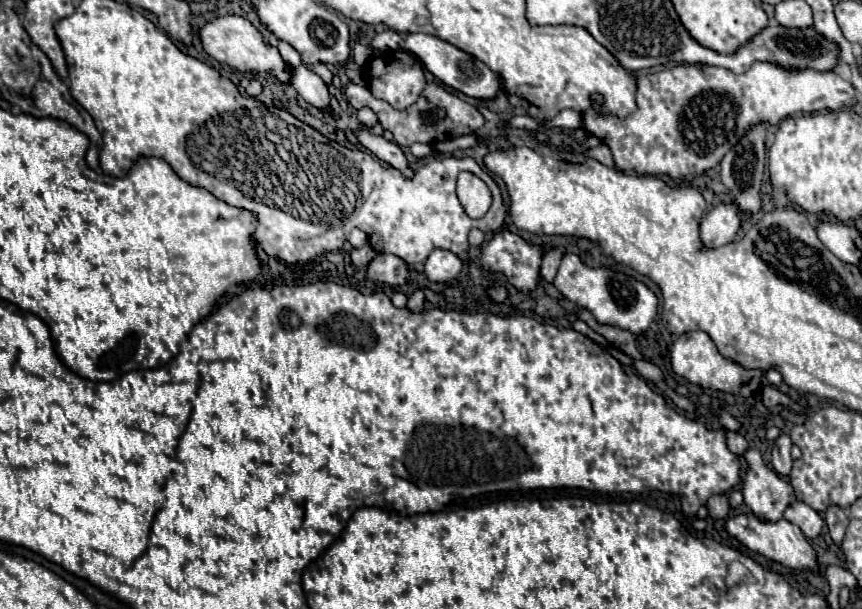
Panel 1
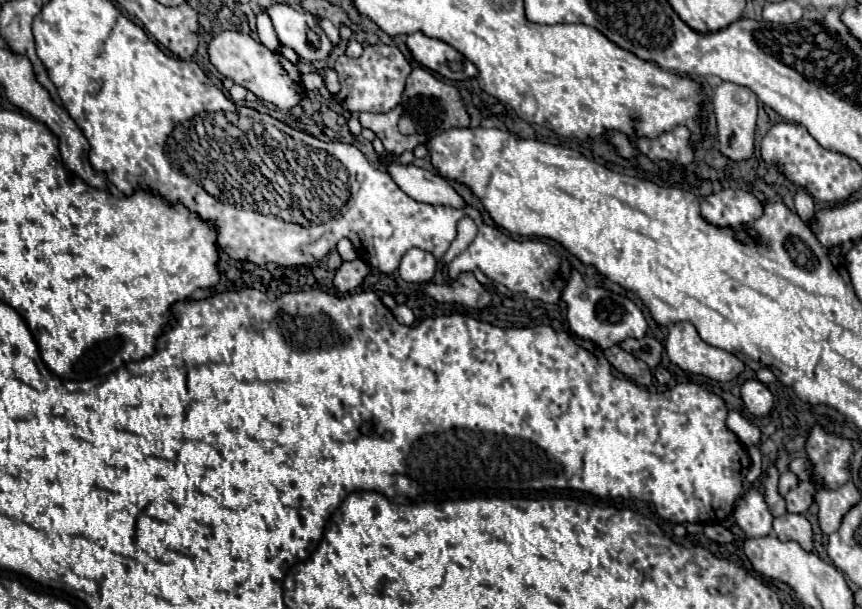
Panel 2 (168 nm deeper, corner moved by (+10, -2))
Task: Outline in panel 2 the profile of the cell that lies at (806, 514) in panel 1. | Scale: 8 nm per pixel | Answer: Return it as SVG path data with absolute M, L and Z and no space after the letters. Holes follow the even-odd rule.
M786 513L774 519L774 533L780 541L796 541L804 551L812 551L812 527L804 515Z

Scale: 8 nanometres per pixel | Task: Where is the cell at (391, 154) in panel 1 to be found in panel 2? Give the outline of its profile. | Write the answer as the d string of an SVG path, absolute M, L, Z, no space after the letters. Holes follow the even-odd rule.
M390 163L388 173L390 177L394 177L396 185L414 201L430 205L448 205L456 209L466 207L464 197L446 179L432 171L424 171L414 165Z

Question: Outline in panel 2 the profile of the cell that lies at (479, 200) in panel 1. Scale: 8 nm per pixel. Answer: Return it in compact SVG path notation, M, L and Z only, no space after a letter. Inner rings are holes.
M465 216L458 222L457 237L451 243L448 253L442 257L442 265L448 265L456 255L466 250L466 247L472 243L474 235L476 235L476 224L470 217Z

